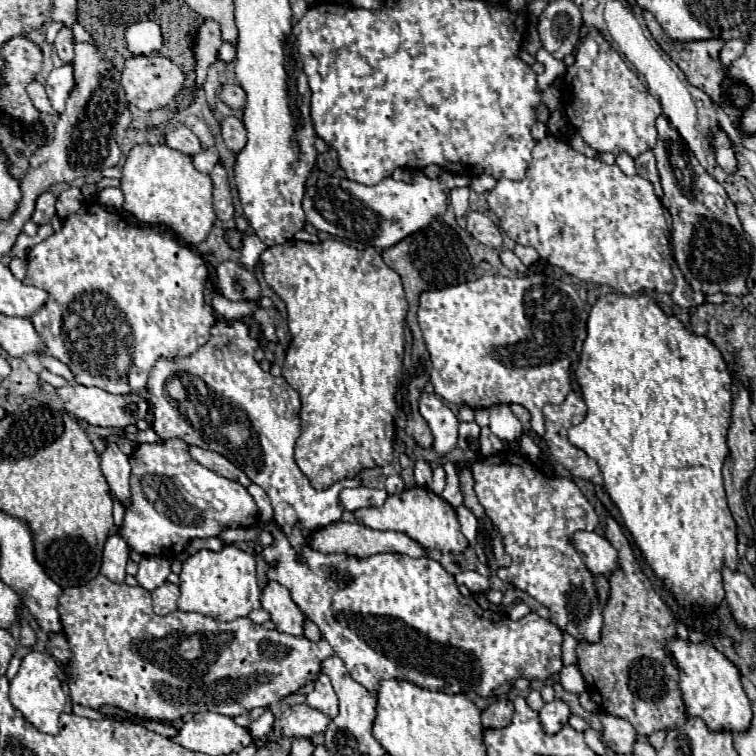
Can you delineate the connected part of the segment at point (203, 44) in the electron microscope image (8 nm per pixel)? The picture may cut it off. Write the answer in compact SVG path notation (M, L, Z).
M204 22L198 30L198 36L196 36L196 42L194 42L194 60L196 60L196 88L202 88L204 86L204 80L206 80L206 72L208 72L208 66L212 62L216 62L216 52L218 52L218 46L222 44L220 40L220 30L218 30L218 24L216 22Z

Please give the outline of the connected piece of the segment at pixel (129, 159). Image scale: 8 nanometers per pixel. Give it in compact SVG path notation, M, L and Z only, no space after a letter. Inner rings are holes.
M140 144L130 150L122 166L120 190L124 192L124 210L138 222L166 228L188 246L200 244L214 226L212 180L192 166L192 158L164 144Z

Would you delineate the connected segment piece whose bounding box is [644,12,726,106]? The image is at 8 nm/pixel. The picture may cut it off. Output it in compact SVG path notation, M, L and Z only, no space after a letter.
M644 12L644 20L646 20L646 26L650 30L650 34L654 36L654 40L660 44L660 48L680 66L680 70L686 74L686 80L696 86L696 88L702 88L714 102L718 102L722 106L722 86L726 86L726 74L718 62L718 52L722 50L724 42L718 40L718 38L712 38L712 40L706 40L706 42L674 42L670 40L664 30L660 28L660 24L656 22L656 18L650 14L650 12Z

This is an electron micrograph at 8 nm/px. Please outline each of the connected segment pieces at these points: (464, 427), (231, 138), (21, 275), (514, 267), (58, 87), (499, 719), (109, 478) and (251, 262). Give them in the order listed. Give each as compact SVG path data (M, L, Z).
M460 422L460 436L462 438L478 438L480 426L476 422Z
M226 116L220 122L220 128L222 128L222 138L224 138L226 146L232 152L238 152L238 150L242 150L246 146L246 128L244 128L244 124L242 124L240 118Z
M13 257L8 267L19 280L22 281L25 278L27 271L27 261L25 259Z
M502 250L502 252L500 252L500 260L502 260L502 264L504 264L506 268L510 268L512 272L518 272L518 274L526 274L526 272L528 272L528 268L520 262L520 258L518 258L514 252L510 252L510 250Z
M64 64L64 66L50 72L50 76L46 80L46 94L50 98L52 108L58 114L64 110L66 98L68 98L72 88L74 88L74 78L72 78L72 66L70 64Z
M498 700L482 712L482 726L484 728L506 728L512 722L512 712L514 712L512 702Z
M114 442L106 444L106 450L100 454L102 458L102 474L106 482L110 484L110 490L116 494L116 498L126 504L130 502L130 462L128 456L120 452L120 448Z
M248 234L244 238L244 244L242 244L242 250L240 250L240 264L244 268L254 268L258 264L258 258L260 254L266 250L268 246L256 236L256 234Z

